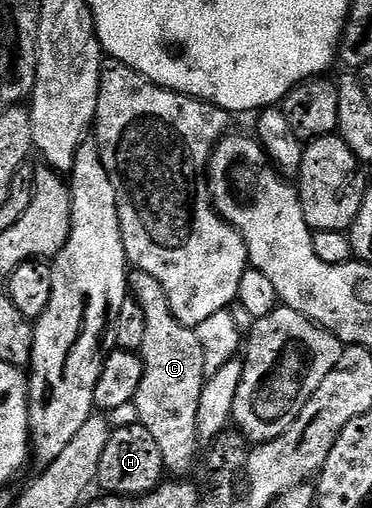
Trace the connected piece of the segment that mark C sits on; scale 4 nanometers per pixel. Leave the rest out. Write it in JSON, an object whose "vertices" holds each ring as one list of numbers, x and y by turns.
{"vertices":[[134,270,129,276,129,285,132,298,142,307,146,318,143,343,139,350,141,380,132,401,132,406,137,407,135,419,145,426,151,437,155,437,155,445,159,445,159,453,163,453,166,472,185,471,192,465,193,458,195,463,199,455,197,414,203,378,206,376,204,349,196,330,180,323,175,313,171,313,167,293,163,293,163,285,159,285,155,277]]}

